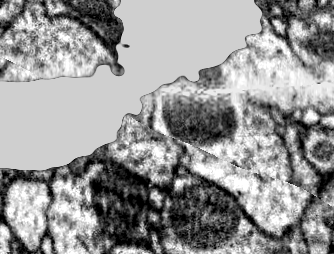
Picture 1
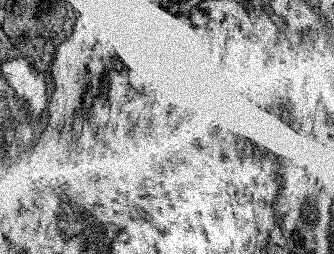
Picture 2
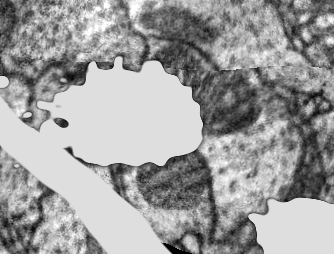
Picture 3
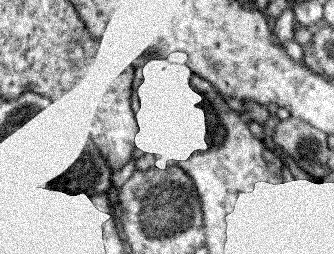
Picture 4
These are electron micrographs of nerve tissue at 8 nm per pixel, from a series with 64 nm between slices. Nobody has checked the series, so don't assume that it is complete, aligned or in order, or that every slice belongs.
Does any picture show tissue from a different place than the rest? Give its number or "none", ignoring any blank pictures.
2

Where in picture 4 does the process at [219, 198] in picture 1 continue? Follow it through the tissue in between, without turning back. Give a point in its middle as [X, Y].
[161, 215]

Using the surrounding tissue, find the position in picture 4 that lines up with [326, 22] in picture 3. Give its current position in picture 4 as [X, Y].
[312, 11]

